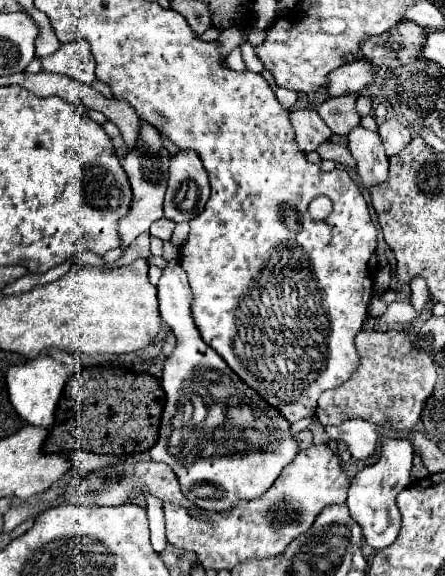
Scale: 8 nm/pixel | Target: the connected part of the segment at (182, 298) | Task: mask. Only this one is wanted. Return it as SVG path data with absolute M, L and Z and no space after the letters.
M179 259L167 261L157 289L161 317L173 329L177 347L165 359L161 377L165 409L159 439L149 455L153 461L173 465L181 490L193 493L193 498L188 499L195 505L217 513L231 511L235 503L263 495L281 469L295 459L299 443L291 433L291 423L203 343L191 317L191 289Z

